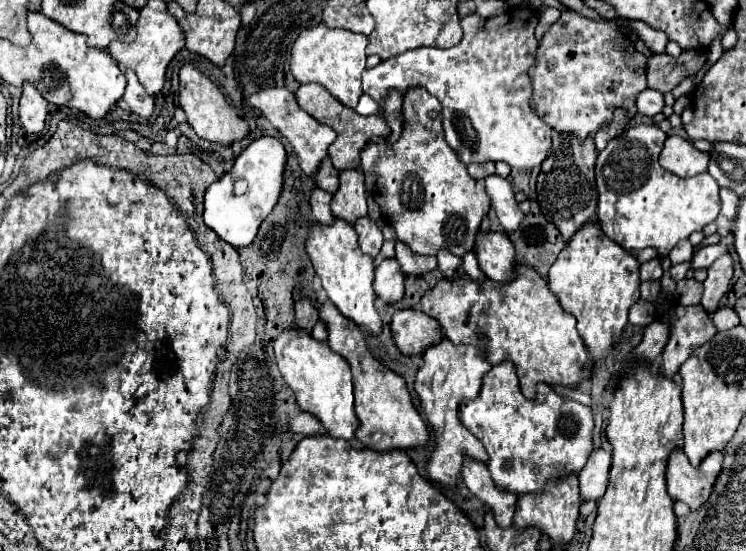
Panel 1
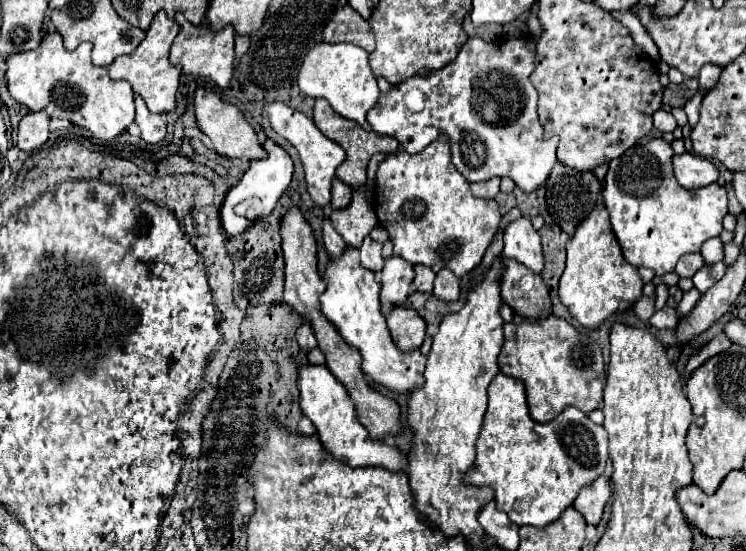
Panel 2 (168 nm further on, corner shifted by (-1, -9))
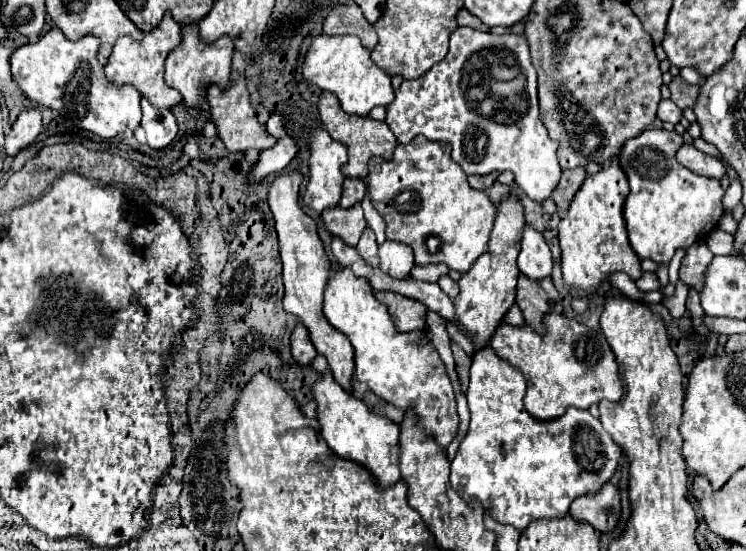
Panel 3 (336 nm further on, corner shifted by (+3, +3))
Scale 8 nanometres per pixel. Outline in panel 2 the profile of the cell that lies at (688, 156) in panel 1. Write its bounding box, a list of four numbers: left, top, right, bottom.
[674,154,718,188]

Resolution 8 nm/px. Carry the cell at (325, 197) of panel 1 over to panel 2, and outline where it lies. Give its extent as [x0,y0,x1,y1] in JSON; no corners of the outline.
[322,218,346,258]

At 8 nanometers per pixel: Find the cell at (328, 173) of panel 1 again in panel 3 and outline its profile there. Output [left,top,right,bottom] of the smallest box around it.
[340,178,366,208]

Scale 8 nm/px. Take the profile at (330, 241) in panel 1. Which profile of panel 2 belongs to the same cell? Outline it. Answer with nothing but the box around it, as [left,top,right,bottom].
[320,248,424,394]

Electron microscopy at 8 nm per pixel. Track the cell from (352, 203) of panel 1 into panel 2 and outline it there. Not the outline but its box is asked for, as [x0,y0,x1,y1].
[330,190,378,248]

